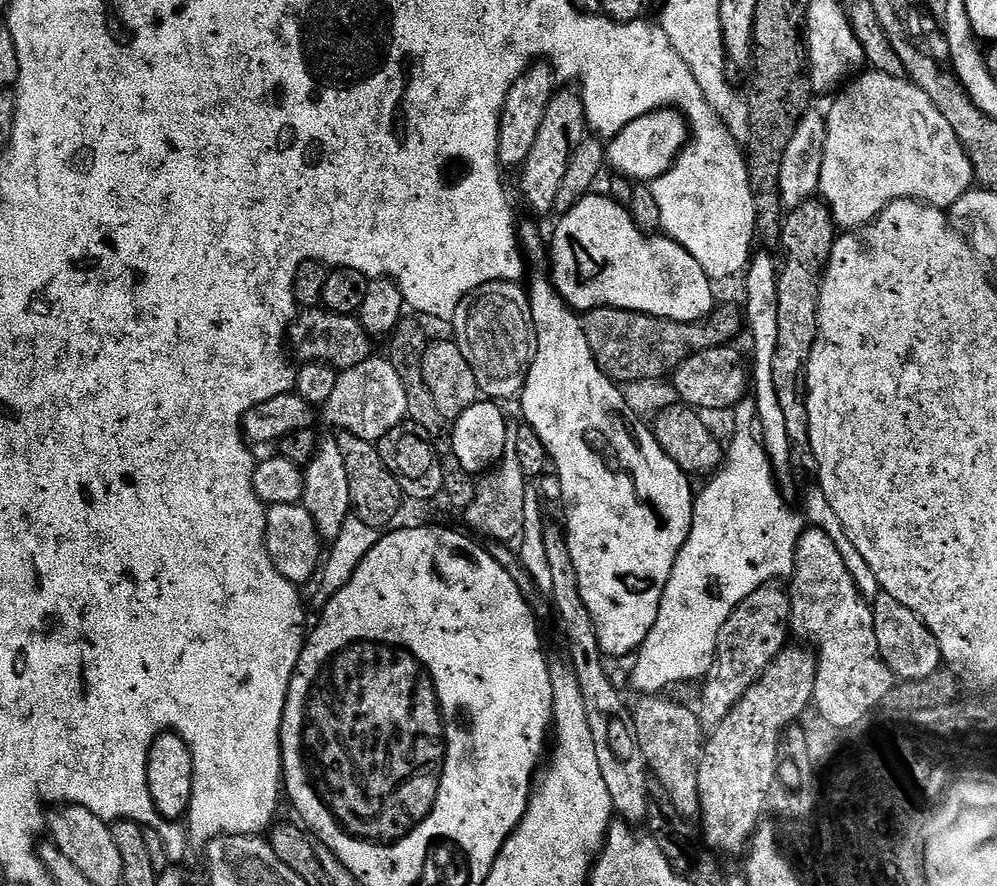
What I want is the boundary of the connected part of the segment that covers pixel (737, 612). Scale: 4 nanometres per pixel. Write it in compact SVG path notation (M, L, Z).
M773 582L758 586L754 594L747 596L726 618L722 630L718 630L716 657L708 675L702 681L698 715L705 729L717 728L734 710L734 706L758 682L758 678L776 660L776 655L786 646L784 639L790 636L792 598L783 583Z

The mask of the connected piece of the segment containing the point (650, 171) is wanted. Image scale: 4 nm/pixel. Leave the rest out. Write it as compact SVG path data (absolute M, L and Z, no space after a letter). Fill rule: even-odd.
M661 108L637 120L631 120L606 144L606 164L613 173L626 176L633 182L657 180L680 155L690 139L690 129L681 113L670 108Z

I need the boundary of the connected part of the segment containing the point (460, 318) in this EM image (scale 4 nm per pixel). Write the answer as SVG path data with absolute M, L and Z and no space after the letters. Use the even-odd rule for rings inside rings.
M492 280L480 288L475 288L458 306L458 310L452 316L450 327L456 331L454 342L458 350L462 350L462 358L474 370L474 378L478 382L481 393L489 401L505 402L511 398L519 397L524 390L524 383L528 377L528 368L532 364L532 358L536 355L536 331L532 325L530 314L530 302L527 291L519 288L519 283L511 280Z

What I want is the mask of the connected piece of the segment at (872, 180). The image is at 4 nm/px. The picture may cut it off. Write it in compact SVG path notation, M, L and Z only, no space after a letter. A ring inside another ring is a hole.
M873 70L865 72L865 76L857 75L832 100L837 99L826 112L828 129L818 196L828 205L837 229L859 230L880 216L888 204L899 200L919 200L931 208L951 209L962 194L973 191L976 179L970 158L962 142L958 142L958 134L950 130L950 122L942 118L938 106L911 80Z

